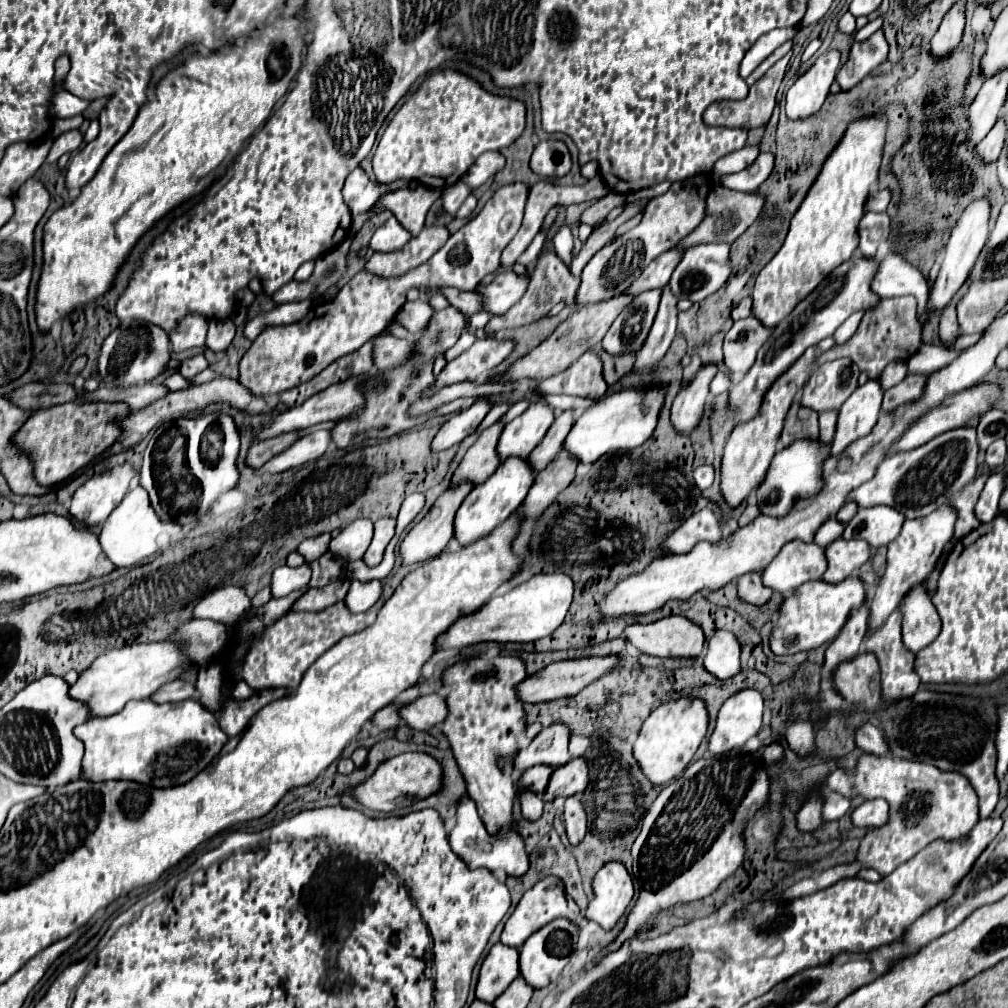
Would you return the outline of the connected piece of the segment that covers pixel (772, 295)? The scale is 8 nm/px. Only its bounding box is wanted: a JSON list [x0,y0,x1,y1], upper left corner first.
[751,118,885,328]

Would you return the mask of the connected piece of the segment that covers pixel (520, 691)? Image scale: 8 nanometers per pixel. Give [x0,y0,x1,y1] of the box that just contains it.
[517,656,617,704]

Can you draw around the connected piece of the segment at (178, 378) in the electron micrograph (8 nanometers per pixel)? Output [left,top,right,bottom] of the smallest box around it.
[163,372,192,391]

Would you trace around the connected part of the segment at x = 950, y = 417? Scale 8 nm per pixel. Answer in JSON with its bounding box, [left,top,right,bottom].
[887,384,1001,456]

